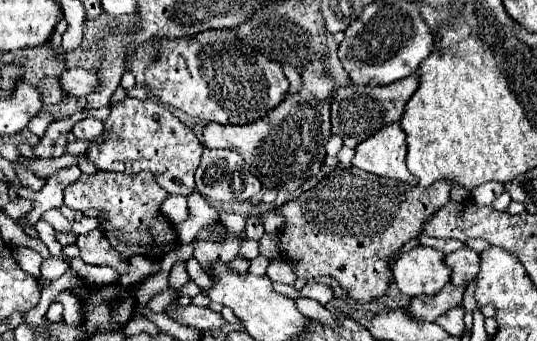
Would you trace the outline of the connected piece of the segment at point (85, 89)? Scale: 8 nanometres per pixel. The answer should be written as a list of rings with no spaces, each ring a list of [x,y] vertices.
[[[76,68],[76,70],[64,70],[58,76],[58,86],[60,90],[64,90],[66,94],[80,98],[90,94],[90,90],[94,90],[98,86],[96,80],[96,72],[94,70],[84,70],[84,68]]]

